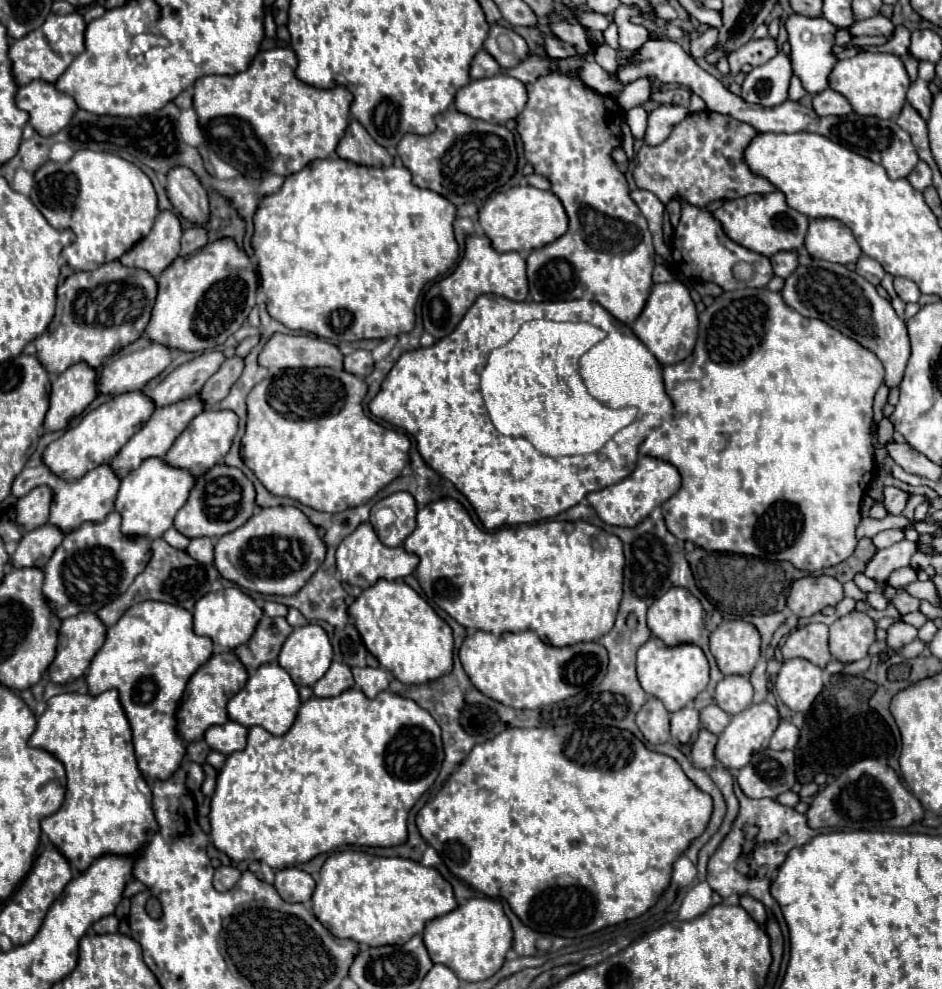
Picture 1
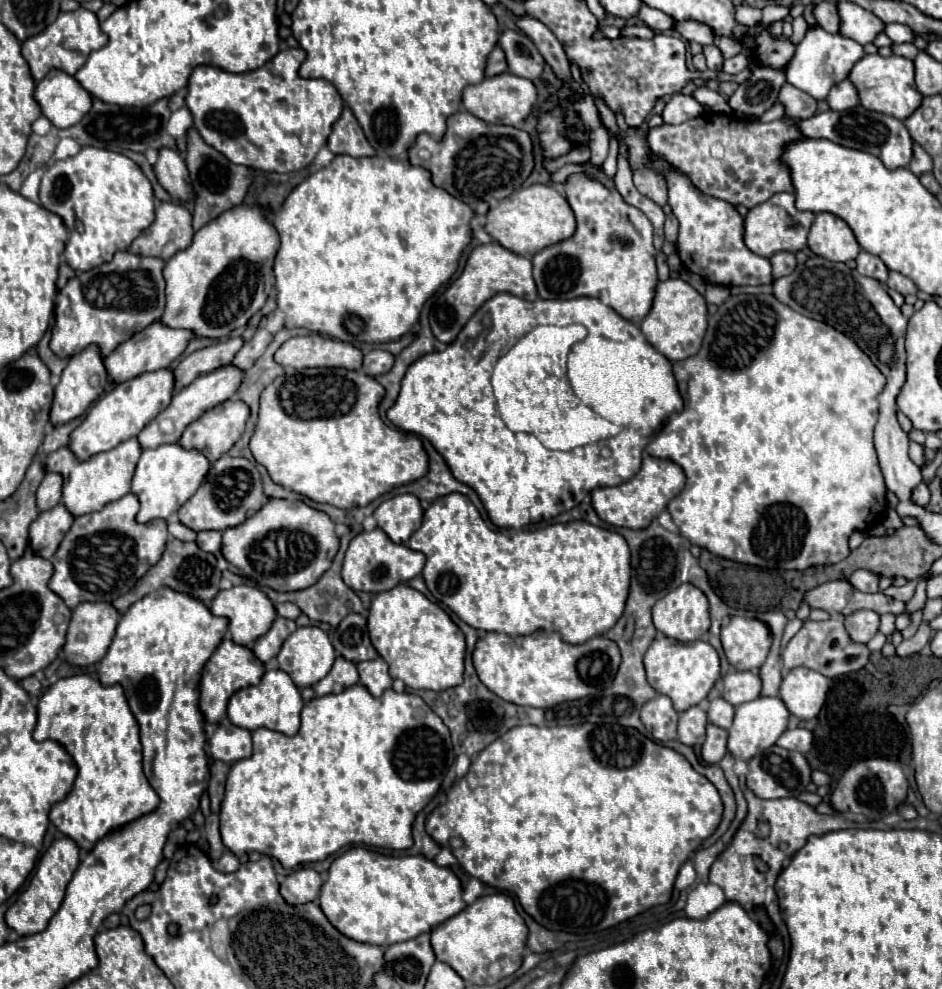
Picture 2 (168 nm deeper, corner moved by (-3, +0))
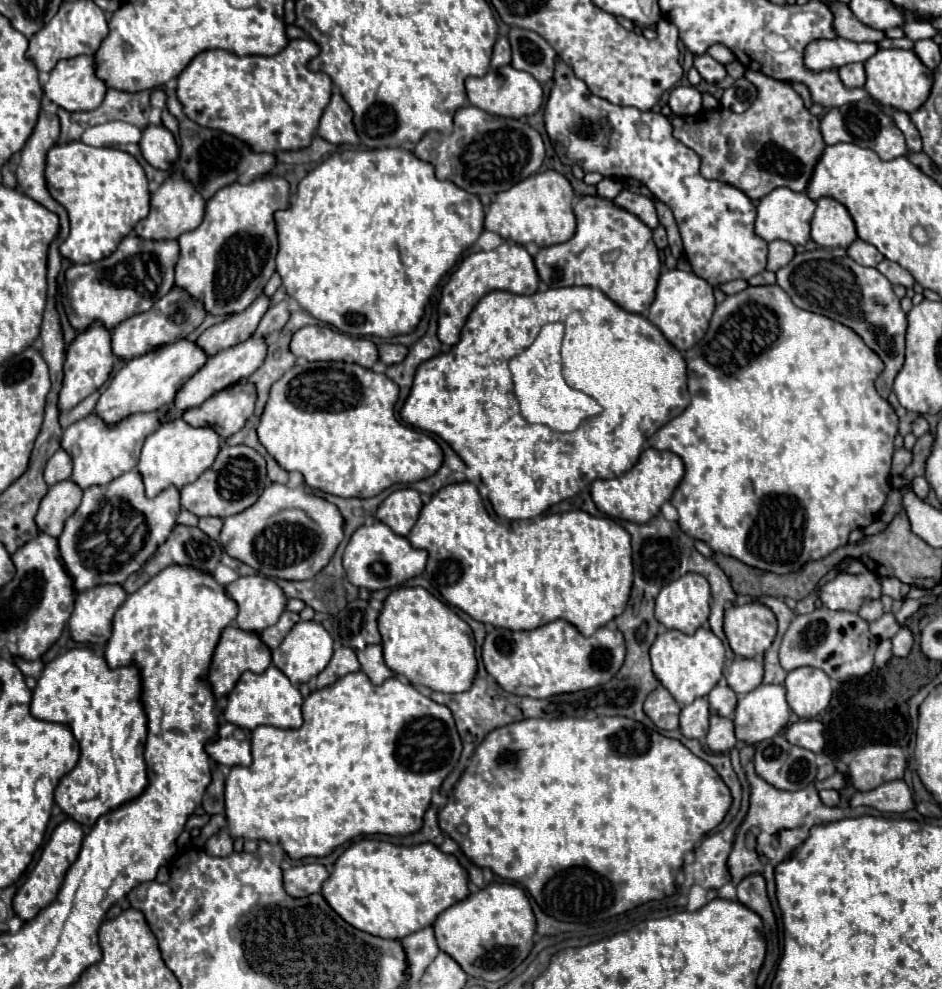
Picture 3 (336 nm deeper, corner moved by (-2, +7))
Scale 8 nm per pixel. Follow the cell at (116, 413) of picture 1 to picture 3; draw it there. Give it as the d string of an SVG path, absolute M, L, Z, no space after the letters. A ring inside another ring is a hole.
M180 339L170 345L162 345L144 353L142 357L134 357L126 361L126 365L112 377L108 389L96 403L96 413L106 423L118 423L120 419L132 413L156 411L160 407L170 407L178 389L208 361L208 355L194 341Z

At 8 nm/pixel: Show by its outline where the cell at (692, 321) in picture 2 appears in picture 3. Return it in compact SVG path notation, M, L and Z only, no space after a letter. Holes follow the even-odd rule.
M672 269L672 271L664 271L658 279L656 299L648 309L648 319L664 333L664 337L678 351L684 353L690 347L694 347L702 339L702 335L706 333L714 305L716 305L714 289L710 283L706 283L706 279L698 277L696 273Z

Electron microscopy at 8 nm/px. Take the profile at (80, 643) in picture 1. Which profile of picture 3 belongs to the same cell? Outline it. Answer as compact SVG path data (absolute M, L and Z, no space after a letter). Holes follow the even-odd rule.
M98 585L76 595L76 605L70 615L68 627L74 641L104 645L110 639L112 617L126 601L122 585Z

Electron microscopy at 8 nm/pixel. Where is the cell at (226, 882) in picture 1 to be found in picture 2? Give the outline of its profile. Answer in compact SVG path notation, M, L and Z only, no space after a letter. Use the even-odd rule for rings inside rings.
M225 852L219 860L213 862L213 866L215 866L215 870L219 870L219 872L223 872L223 874L233 874L233 872L239 870L239 860L237 860L235 854Z

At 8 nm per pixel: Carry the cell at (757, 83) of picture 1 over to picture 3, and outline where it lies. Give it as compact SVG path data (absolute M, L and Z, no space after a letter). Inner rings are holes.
M742 77L722 93L720 105L734 113L742 113L754 103L754 99L756 99L756 87L746 77Z

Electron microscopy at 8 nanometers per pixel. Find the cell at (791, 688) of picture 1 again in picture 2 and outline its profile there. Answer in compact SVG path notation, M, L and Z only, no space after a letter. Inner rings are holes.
M805 666L793 668L781 682L779 696L787 710L801 720L811 720L819 714L825 704L825 696L829 690L829 680Z

